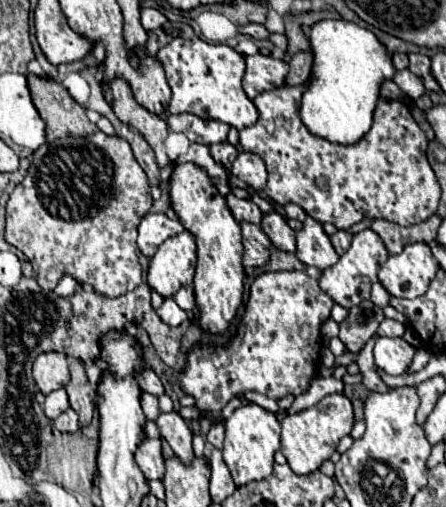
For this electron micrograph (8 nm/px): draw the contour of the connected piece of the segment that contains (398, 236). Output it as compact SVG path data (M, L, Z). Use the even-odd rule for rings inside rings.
M375 219L373 225L371 225L371 229L383 239L383 243L385 243L389 255L403 251L403 247L409 243L409 241L407 241L405 244L403 241L402 236L406 234L403 233L402 235L401 227L399 227L397 223L389 223L389 221L385 221L385 219Z

